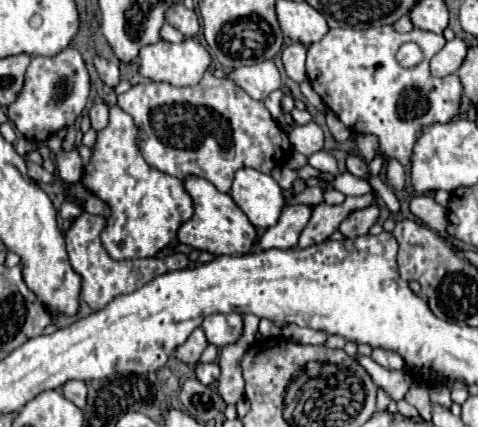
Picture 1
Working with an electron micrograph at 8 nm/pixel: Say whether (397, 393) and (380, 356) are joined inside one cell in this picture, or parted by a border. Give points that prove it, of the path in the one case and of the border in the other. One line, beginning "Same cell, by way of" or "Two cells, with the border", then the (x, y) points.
Two cells, with the border (371, 357), (374, 361), (376, 361), (376, 363), (379, 363), (382, 367), (385, 367), (390, 371), (405, 370)

